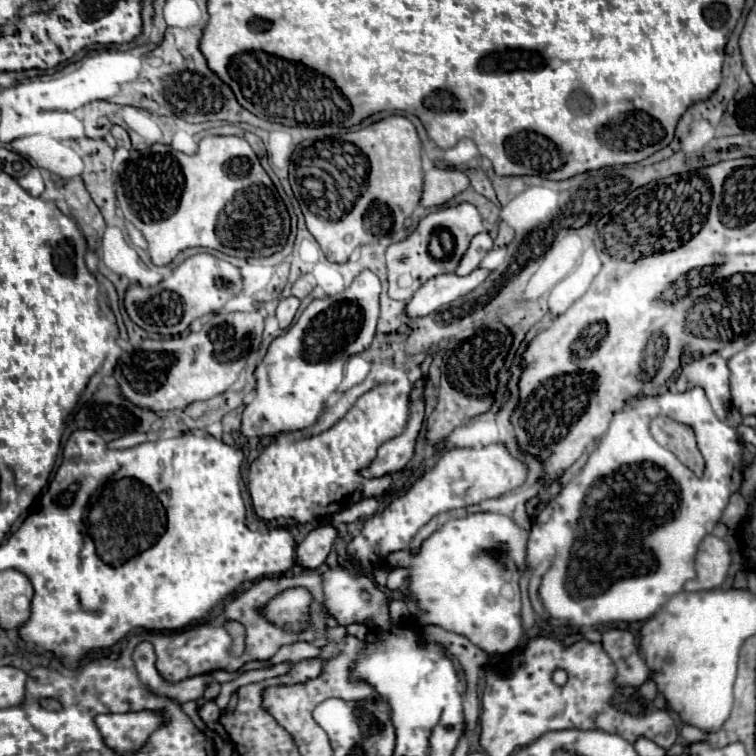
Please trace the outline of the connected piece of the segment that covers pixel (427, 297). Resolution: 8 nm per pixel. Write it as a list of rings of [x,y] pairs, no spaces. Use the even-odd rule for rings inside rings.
[[[476,269],[466,277],[458,277],[454,273],[432,277],[430,281],[426,281],[426,285],[422,285],[412,295],[412,299],[404,307],[404,313],[408,317],[424,317],[424,315],[432,313],[434,309],[438,309],[440,305],[446,305],[446,303],[470,293],[474,287],[478,287],[486,279],[486,275],[488,275],[486,271]]]

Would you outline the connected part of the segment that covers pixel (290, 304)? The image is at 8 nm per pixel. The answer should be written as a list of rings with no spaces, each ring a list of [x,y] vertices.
[[[296,297],[280,299],[278,309],[276,309],[276,319],[280,323],[280,329],[286,329],[292,323],[292,319],[294,319],[294,315],[298,311],[298,305],[300,305],[300,301]]]

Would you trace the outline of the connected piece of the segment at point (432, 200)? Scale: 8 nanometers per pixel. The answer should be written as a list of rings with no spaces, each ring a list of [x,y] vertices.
[[[434,167],[424,173],[420,205],[424,205],[424,207],[444,205],[456,193],[468,189],[468,183],[470,181],[468,181],[466,173],[462,173],[462,171],[448,171],[448,169]]]

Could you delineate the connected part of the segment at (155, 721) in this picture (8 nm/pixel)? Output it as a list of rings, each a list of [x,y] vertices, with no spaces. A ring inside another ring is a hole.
[[[140,711],[140,713],[110,713],[98,715],[96,725],[108,747],[116,749],[120,755],[130,755],[138,751],[148,735],[162,723],[162,713]]]

